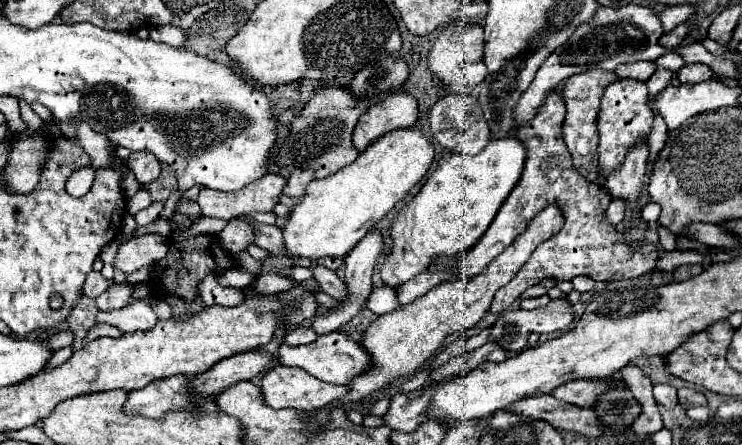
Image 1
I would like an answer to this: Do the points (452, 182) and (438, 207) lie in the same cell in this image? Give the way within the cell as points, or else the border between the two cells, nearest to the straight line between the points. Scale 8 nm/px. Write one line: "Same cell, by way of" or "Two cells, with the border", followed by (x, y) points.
Same cell, by way of (432, 206)

